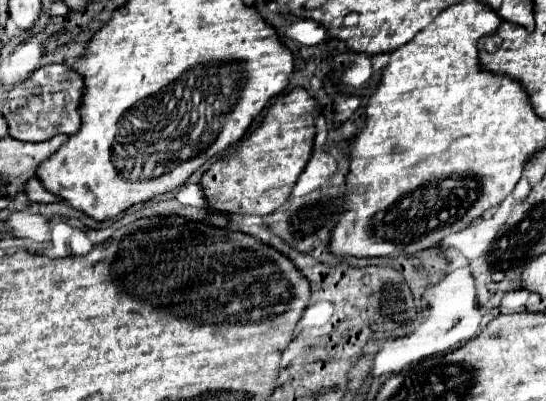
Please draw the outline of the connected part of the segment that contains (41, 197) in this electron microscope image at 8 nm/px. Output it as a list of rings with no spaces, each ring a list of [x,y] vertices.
[[[37,177],[27,181],[25,193],[29,195],[29,201],[33,201],[33,203],[55,203],[55,201],[61,201],[61,197],[53,195],[51,191],[47,191]]]

